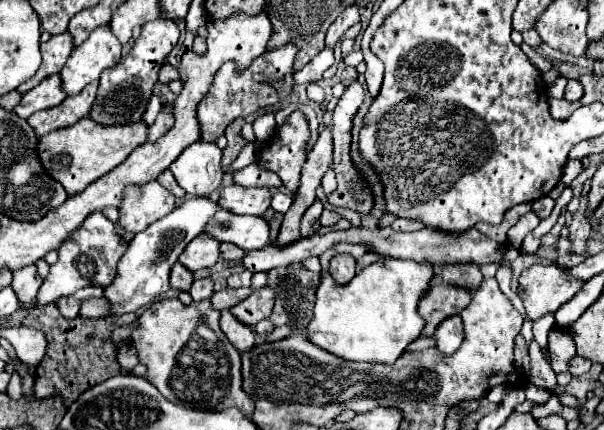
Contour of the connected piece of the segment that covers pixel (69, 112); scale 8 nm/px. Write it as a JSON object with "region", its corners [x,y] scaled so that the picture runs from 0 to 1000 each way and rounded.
{"region":[[[152,188],[146,202],[139,202],[126,226],[113,226],[106,240],[86,249],[86,253],[73,253],[66,263],[56,263],[46,286],[56,300],[56,309],[63,319],[93,305],[93,300],[106,300],[123,291],[126,281],[132,281],[136,272],[146,267],[146,253],[152,249],[152,235],[159,226],[159,198],[162,188]]]}

